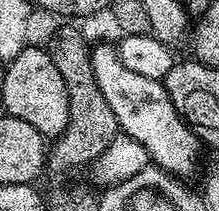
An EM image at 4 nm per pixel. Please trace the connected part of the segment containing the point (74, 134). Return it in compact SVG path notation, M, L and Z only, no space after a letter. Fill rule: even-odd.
M62 28L48 43L48 51L52 62L56 62L56 70L60 70L60 78L64 78L64 86L68 86L68 126L53 141L48 152L48 168L58 176L66 176L69 172L78 172L81 168L89 169L100 154L108 148L118 135L120 129L116 122L116 114L112 114L112 106L108 106L100 85L96 82L96 74L92 74L91 45L74 28Z

